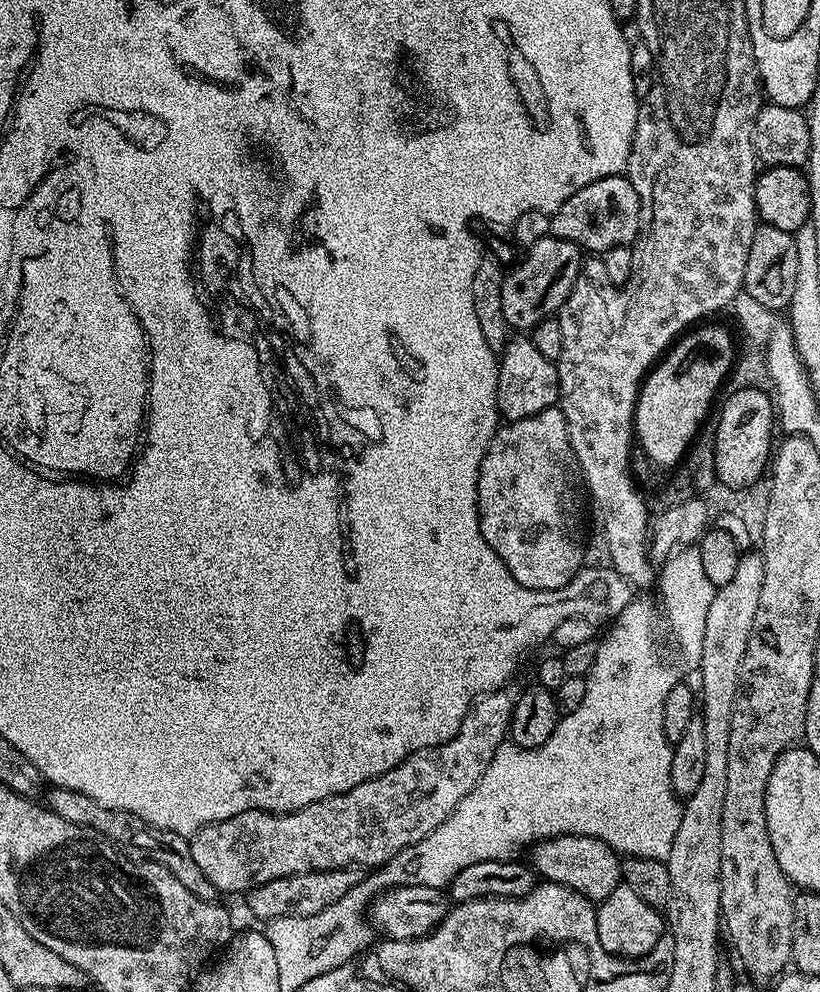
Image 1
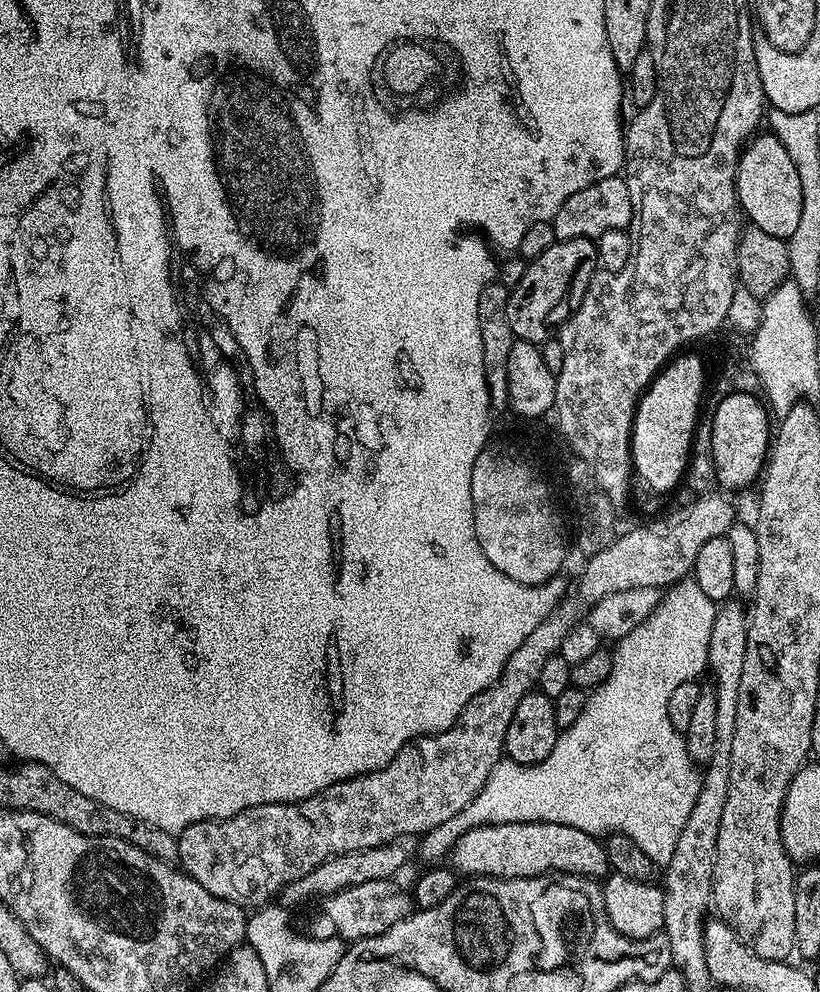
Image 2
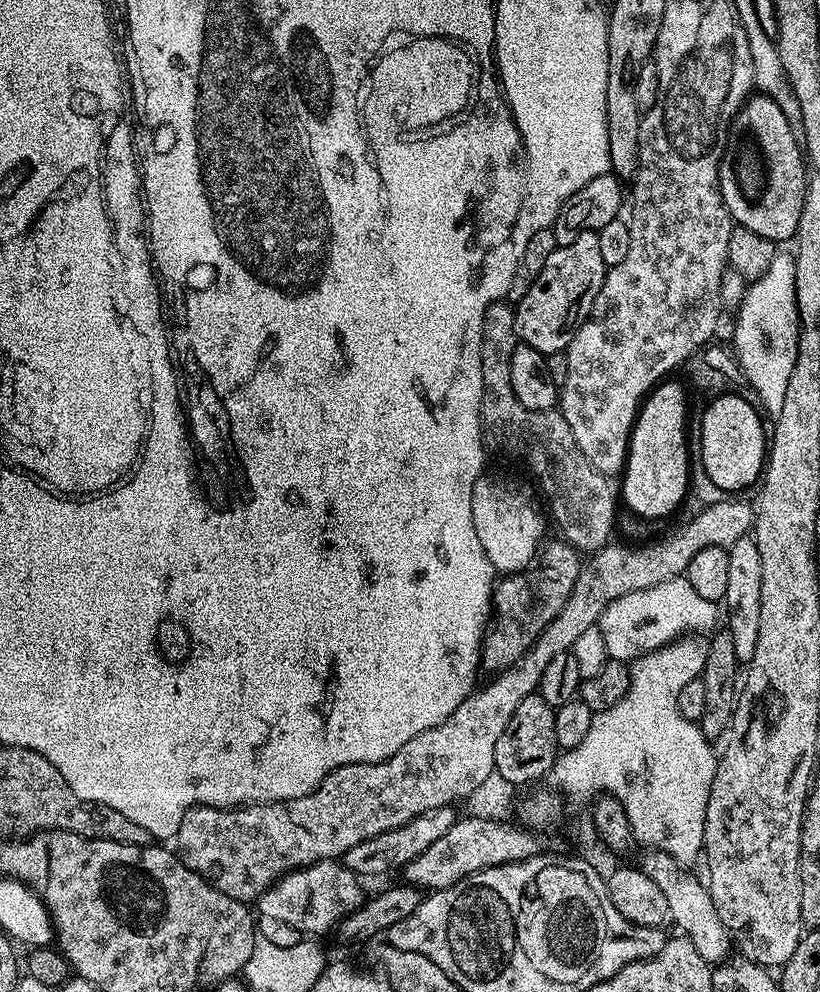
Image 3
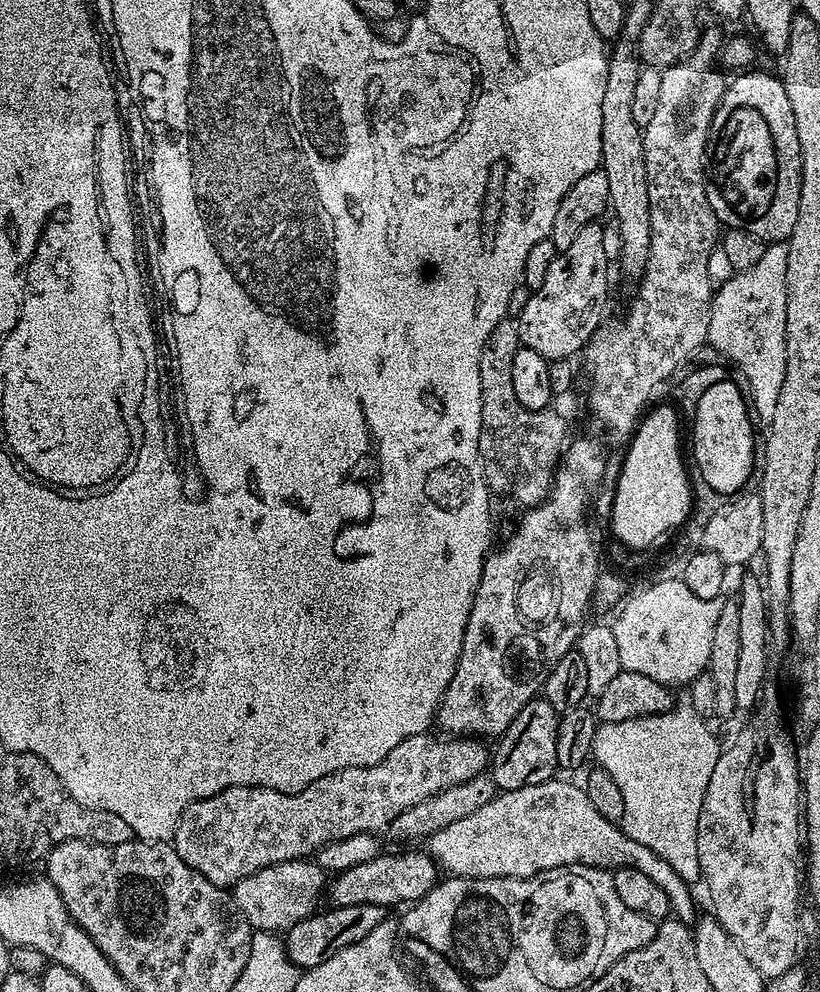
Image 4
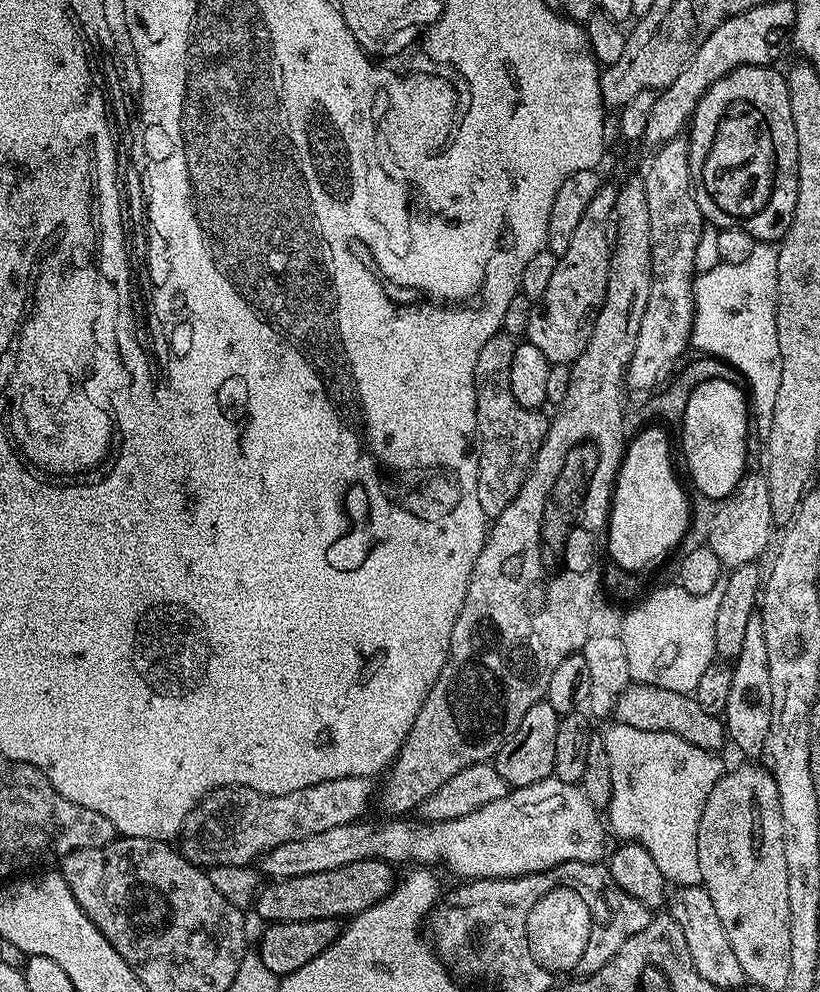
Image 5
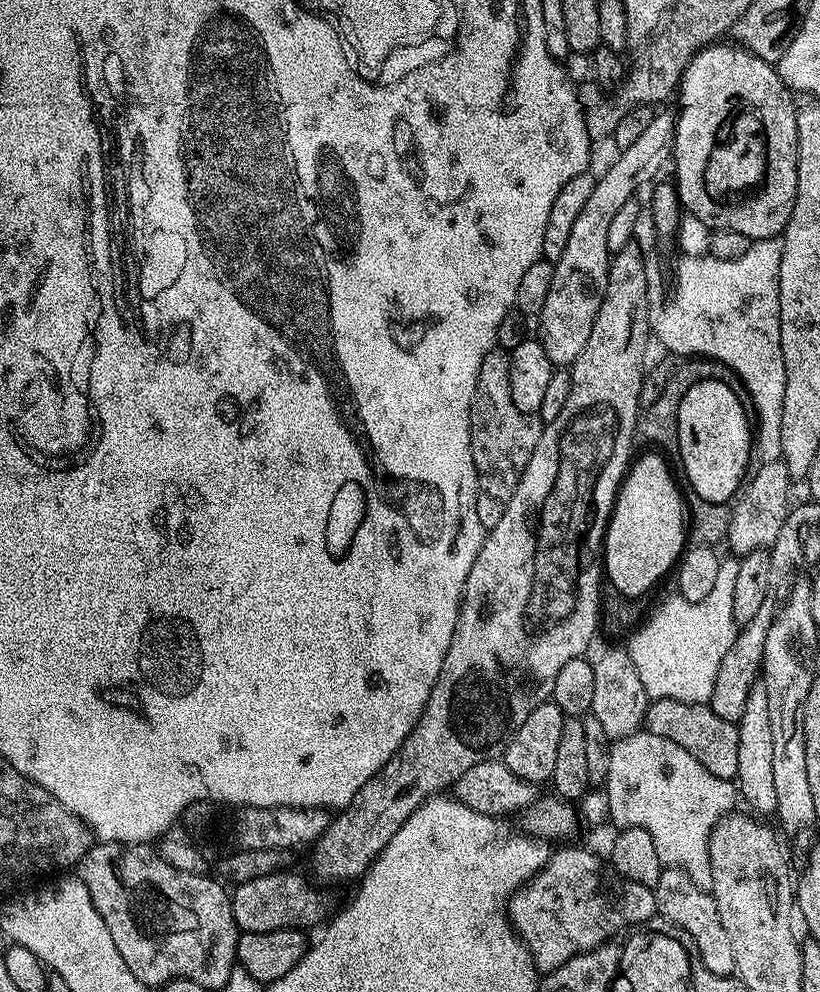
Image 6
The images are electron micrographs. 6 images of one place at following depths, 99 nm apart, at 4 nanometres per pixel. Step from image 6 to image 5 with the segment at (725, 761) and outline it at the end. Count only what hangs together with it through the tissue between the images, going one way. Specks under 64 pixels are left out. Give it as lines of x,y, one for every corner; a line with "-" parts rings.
649,684
628,685
628,689
620,695
614,713
615,723
634,726
634,730
654,730
669,732
686,738
694,746
709,750
720,750
726,744
726,725
719,716
706,714
702,706
698,706
695,695
678,690
665,690
663,686

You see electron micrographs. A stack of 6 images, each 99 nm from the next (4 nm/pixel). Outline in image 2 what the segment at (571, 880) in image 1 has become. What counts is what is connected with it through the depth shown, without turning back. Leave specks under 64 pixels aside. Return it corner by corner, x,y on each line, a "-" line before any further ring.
510,822
471,828
452,847
450,864
457,873
465,872
465,877
497,880
547,876
551,872
604,878
610,872
607,850
597,837
586,834
586,830
562,826
558,822

